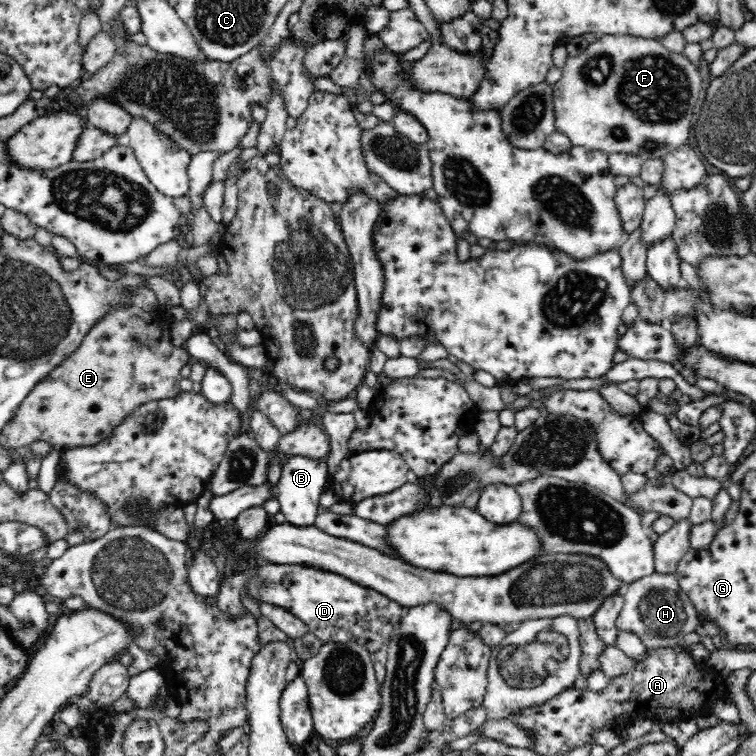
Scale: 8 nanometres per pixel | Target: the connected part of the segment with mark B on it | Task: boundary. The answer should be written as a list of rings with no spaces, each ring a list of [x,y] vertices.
[[[292,455],[283,457],[281,465],[281,476],[276,486],[277,499],[280,508],[288,523],[296,526],[306,526],[316,524],[319,514],[320,494],[323,492],[327,482],[328,465],[325,458],[312,459],[304,455]]]

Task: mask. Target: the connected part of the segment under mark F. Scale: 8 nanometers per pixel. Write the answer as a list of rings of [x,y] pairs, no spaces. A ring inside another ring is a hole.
[[[608,34],[599,36],[589,43],[587,48],[576,56],[569,56],[562,70],[562,77],[553,85],[553,102],[555,107],[556,132],[562,132],[570,138],[573,146],[584,146],[587,150],[600,150],[609,156],[615,153],[634,155],[644,161],[663,159],[665,155],[672,153],[687,145],[690,136],[691,120],[694,118],[694,109],[700,98],[702,89],[702,76],[696,65],[686,58],[683,54],[676,54],[668,50],[659,40],[650,38],[640,38],[628,34]]]

